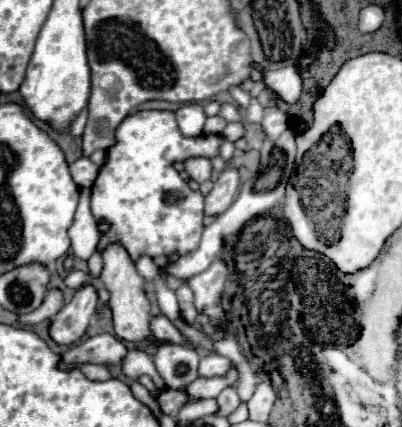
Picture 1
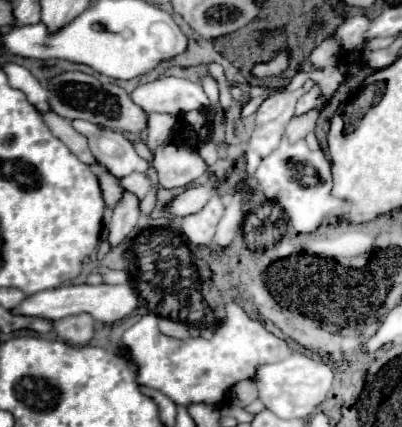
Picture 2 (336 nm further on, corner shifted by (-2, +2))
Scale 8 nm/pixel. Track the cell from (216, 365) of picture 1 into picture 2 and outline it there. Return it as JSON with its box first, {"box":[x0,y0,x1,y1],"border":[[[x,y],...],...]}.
{"box":[158,320,192,340],"border":[[[160,320],[158,326],[160,326],[160,332],[170,336],[170,338],[176,338],[176,340],[188,340],[188,338],[192,338],[192,334],[188,332],[186,324],[178,324],[174,320]]]}

